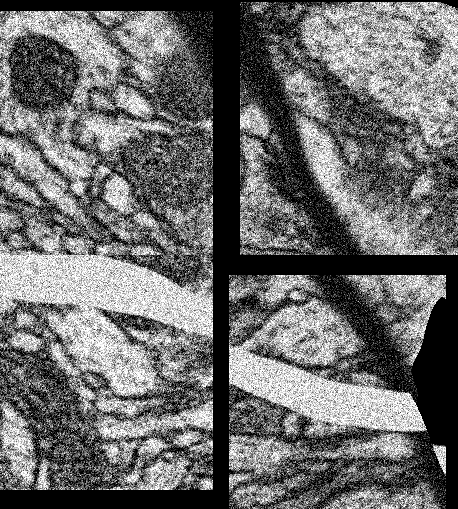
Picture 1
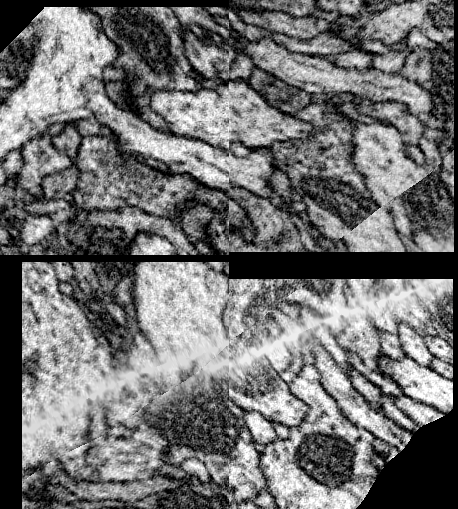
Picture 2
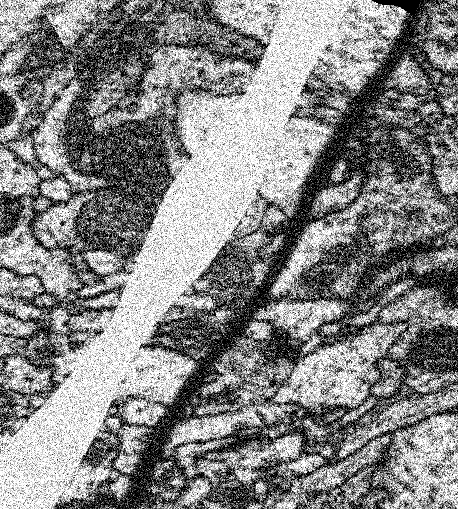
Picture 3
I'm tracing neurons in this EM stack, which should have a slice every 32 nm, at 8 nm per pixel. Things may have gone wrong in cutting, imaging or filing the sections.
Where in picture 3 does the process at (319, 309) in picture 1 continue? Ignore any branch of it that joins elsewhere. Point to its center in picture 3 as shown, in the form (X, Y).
(338, 376)

